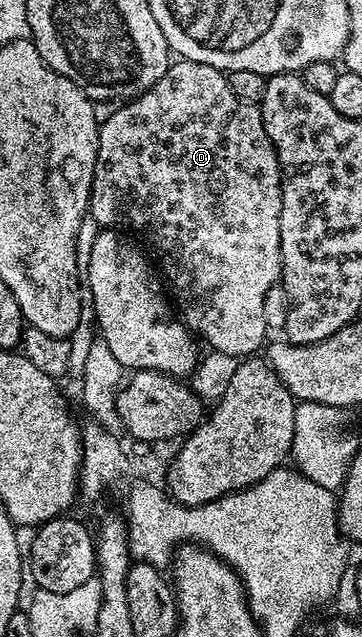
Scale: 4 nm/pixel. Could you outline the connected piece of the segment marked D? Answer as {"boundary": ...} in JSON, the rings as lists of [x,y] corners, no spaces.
{"boundary":[[[177,59],[169,63],[166,74],[162,74],[162,78],[158,78],[158,82],[150,86],[150,90],[121,103],[117,108],[120,108],[117,112],[110,113],[106,118],[103,117],[100,126],[98,158],[92,179],[91,219],[96,219],[100,223],[99,227],[104,230],[115,229],[120,226],[116,224],[124,224],[127,220],[132,223],[133,230],[156,251],[157,258],[164,263],[162,276],[167,287],[169,284],[173,294],[176,295],[174,304],[178,309],[179,319],[188,327],[189,332],[195,334],[201,341],[204,339],[211,351],[239,358],[259,353],[266,344],[264,332],[269,331],[266,318],[262,314],[262,302],[266,292],[276,286],[280,280],[280,219],[282,218],[280,163],[274,146],[266,134],[266,126],[262,122],[259,107],[247,104],[245,100],[239,100],[234,90],[230,90],[227,75],[219,68],[206,66],[202,62]]]}

